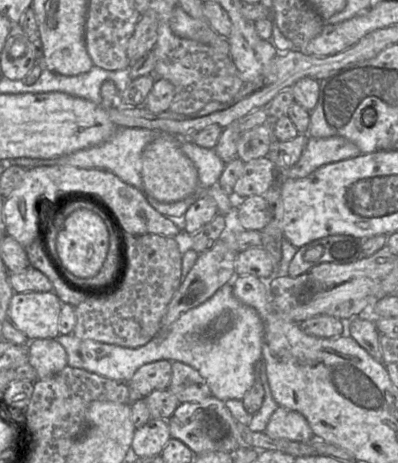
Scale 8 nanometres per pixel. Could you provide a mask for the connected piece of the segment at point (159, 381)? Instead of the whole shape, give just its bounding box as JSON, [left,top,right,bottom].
[127,360,172,397]

